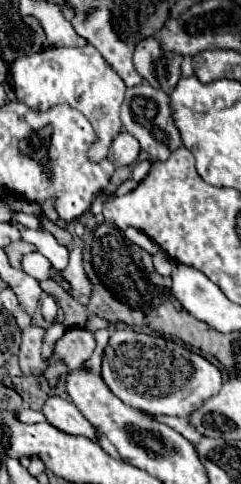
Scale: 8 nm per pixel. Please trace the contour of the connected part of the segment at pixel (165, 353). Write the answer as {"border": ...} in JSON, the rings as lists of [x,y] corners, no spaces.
{"border":[[[135,330],[111,332],[109,344],[103,350],[101,376],[107,388],[127,406],[165,416],[187,416],[199,402],[221,390],[221,372],[207,358],[159,334]]]}

